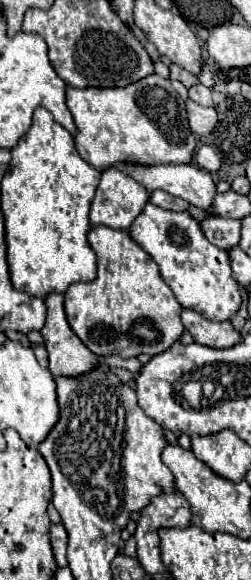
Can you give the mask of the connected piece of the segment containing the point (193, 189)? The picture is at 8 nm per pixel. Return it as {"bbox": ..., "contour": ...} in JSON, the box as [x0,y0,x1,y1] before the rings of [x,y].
{"bbox":[113,161,215,209],"contour":[[[123,161],[123,163],[115,163],[113,165],[115,169],[123,171],[125,175],[133,177],[139,185],[143,185],[149,193],[153,193],[155,189],[161,189],[161,191],[167,191],[171,193],[173,197],[181,197],[185,201],[189,201],[191,205],[195,207],[201,207],[201,209],[207,209],[215,197],[215,183],[213,183],[213,177],[201,169],[201,167],[195,167],[191,163],[185,163],[185,165],[143,165],[143,163],[129,163],[129,161]]]}

